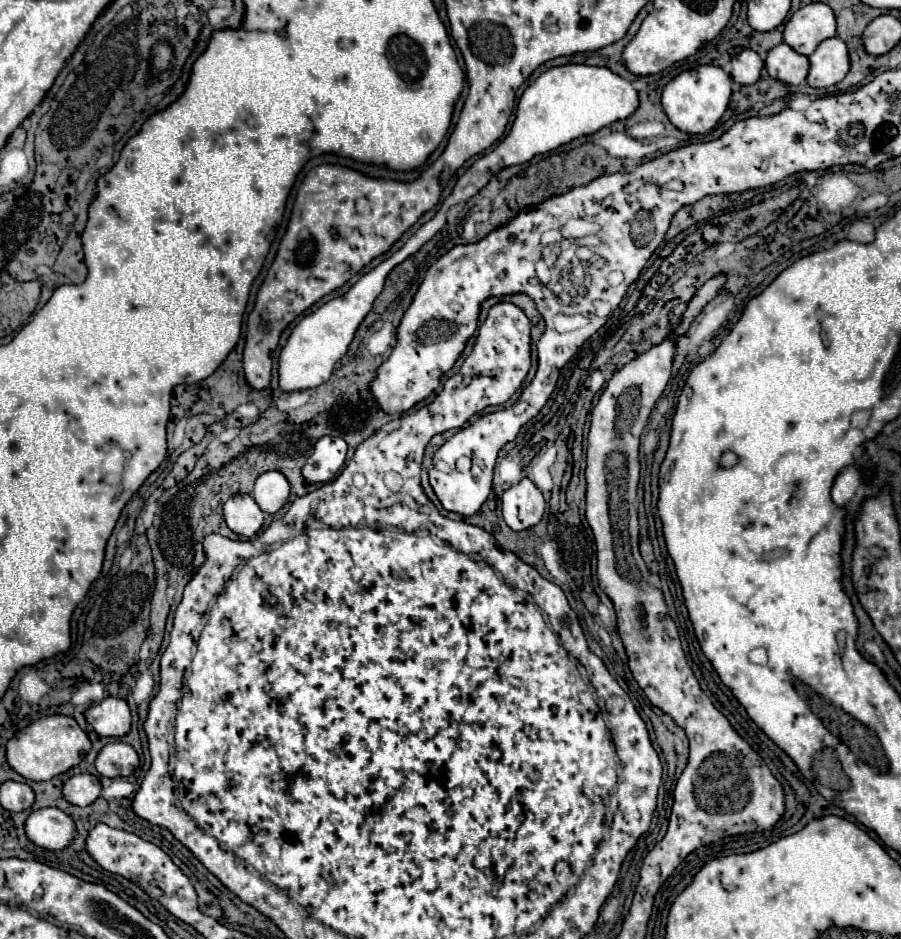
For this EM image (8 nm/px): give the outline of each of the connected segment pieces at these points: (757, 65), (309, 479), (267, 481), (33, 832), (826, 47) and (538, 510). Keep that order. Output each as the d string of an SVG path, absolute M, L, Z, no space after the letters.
M744 49L740 55L736 55L732 59L732 71L730 77L734 83L740 85L752 85L760 79L760 71L764 67L764 61L760 59L758 53L754 53L752 49Z
M324 436L314 445L314 453L302 467L306 483L328 483L346 461L346 441L338 436Z
M266 471L256 479L252 497L264 513L276 513L288 501L290 485L280 471Z
M44 807L30 813L24 823L24 831L34 845L56 851L64 849L74 839L76 827L70 815L66 815L58 807Z
M838 37L822 41L816 47L816 51L808 57L808 61L810 61L810 71L806 83L818 89L826 89L840 83L850 69L846 43Z
M522 479L502 495L502 515L512 531L524 531L538 525L544 507L544 497L530 479Z

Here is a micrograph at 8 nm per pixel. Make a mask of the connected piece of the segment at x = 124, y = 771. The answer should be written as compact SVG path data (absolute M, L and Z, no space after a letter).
M112 741L102 747L96 757L96 769L104 777L128 777L138 767L138 753L122 741Z

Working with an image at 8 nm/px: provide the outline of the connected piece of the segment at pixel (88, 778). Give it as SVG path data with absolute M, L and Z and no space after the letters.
M80 773L80 775L74 775L70 777L64 785L62 785L62 797L72 803L72 805L80 805L80 807L86 807L90 805L92 801L98 799L102 787L100 787L100 781L98 777L90 775L90 773Z

